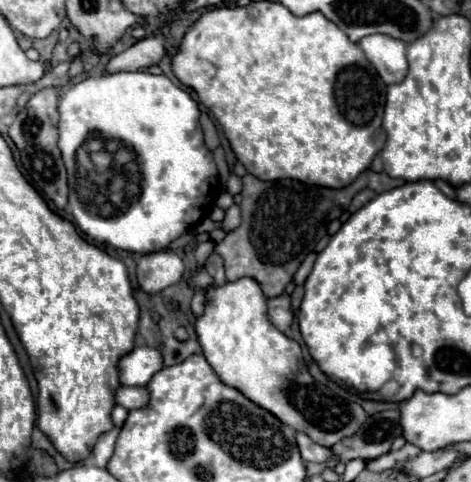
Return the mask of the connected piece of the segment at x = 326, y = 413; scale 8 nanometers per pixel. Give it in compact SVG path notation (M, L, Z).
M240 277L220 287L208 285L204 295L204 313L196 317L194 327L204 357L226 385L240 389L250 401L256 401L296 431L304 431L322 447L356 433L366 419L366 411L358 403L334 395L308 373L300 345L270 323L266 297L254 279Z

